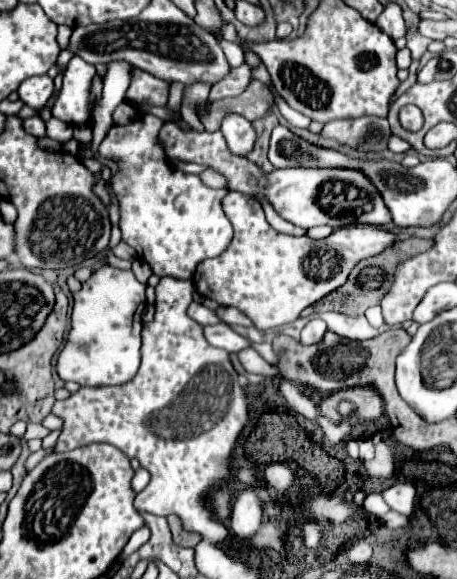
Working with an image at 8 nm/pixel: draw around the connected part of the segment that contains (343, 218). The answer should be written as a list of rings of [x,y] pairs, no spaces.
[[[164,122],[160,130],[160,138],[164,142],[164,152],[168,158],[178,158],[182,162],[196,162],[210,170],[220,172],[230,192],[240,192],[252,200],[268,200],[272,208],[284,220],[302,226],[322,226],[328,224],[332,228],[340,228],[346,224],[374,224],[384,226],[390,224],[392,218],[388,208],[384,206],[378,190],[372,182],[358,170],[342,170],[342,168],[284,168],[264,172],[254,166],[246,158],[238,158],[230,154],[222,132],[198,132],[198,130],[182,130],[176,122]]]

